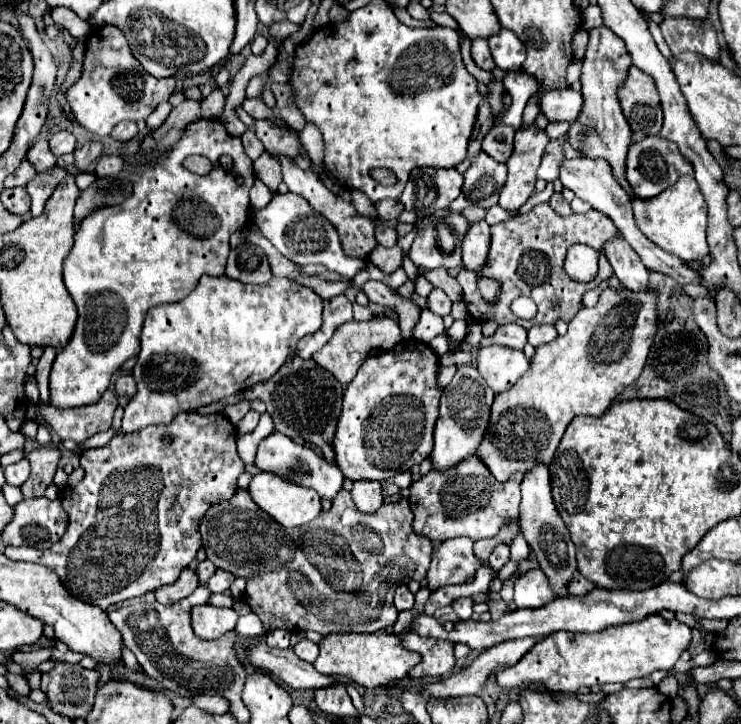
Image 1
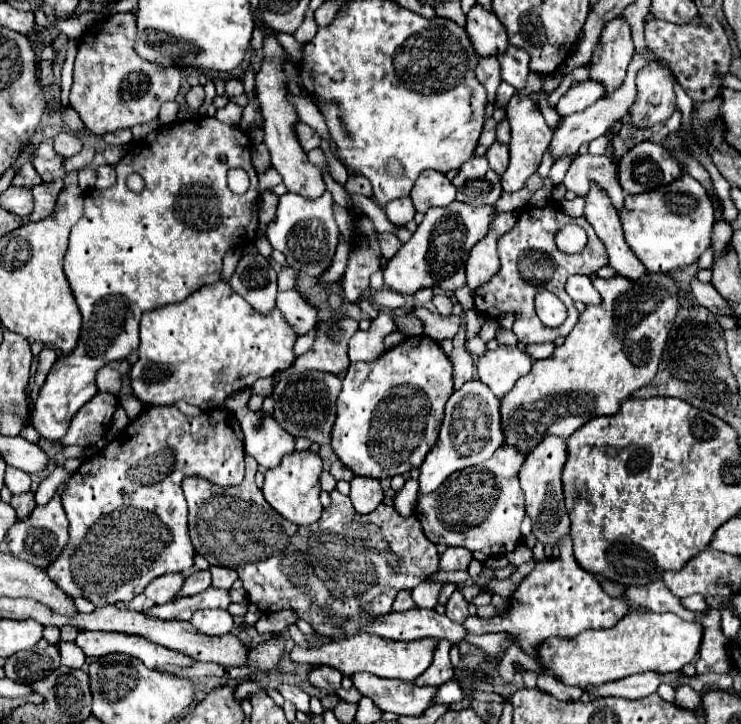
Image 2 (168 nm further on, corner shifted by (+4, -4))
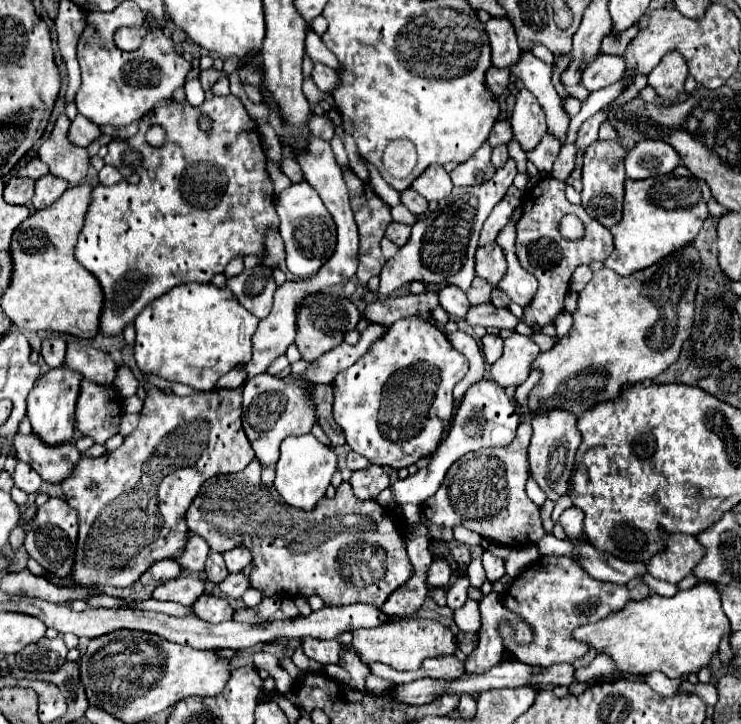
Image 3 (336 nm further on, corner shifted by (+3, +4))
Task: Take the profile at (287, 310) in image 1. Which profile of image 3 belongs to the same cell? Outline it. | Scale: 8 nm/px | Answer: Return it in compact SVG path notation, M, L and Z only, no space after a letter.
M184 283L164 293L164 297L152 301L136 317L134 325L136 325L134 357L142 373L154 373L168 381L190 385L198 391L210 391L216 387L216 381L222 375L250 361L252 333L256 331L258 319L236 301L234 293L228 287L216 287L212 283Z

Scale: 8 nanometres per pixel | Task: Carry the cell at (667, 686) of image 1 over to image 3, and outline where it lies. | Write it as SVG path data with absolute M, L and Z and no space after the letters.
M650 673L648 677L644 677L644 681L664 697L672 697L680 687L680 679L668 679L664 673Z

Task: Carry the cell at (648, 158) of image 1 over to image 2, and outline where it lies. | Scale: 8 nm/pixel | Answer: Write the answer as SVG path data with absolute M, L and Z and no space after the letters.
M651 141L637 143L633 149L629 149L617 167L619 183L627 195L637 195L669 185L681 173L683 171L677 159L667 153L663 145L655 145Z

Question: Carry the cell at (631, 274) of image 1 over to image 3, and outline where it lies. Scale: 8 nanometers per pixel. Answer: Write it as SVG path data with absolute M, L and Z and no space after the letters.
M594 141L584 153L584 167L582 167L582 207L586 213L602 223L604 227L612 227L622 217L622 199L624 199L624 157L626 151L618 141Z

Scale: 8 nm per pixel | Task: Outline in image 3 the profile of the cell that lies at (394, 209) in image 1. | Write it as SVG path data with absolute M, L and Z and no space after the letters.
M406 189L404 193L402 193L402 203L404 203L404 207L410 211L410 213L414 213L414 215L422 215L422 213L426 213L428 211L428 201L424 199L424 197L420 197L416 191L412 191L412 189Z

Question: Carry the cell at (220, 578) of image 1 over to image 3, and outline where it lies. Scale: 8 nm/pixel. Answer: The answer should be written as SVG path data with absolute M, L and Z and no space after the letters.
M236 547L236 549L232 549L232 551L226 551L226 553L222 553L224 555L224 561L226 561L226 567L228 567L228 571L230 573L240 573L250 561L252 561L252 555L250 555L250 551L246 549L246 547Z

